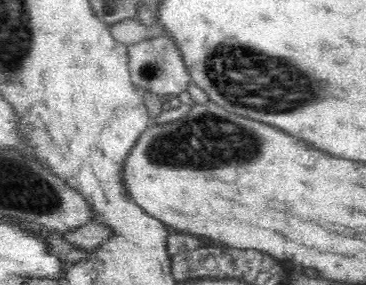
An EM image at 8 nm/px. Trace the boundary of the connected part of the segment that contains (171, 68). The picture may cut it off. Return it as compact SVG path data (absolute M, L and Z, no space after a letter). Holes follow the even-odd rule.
M165 34L131 44L128 47L128 57L131 80L140 91L151 88L147 86L149 74L145 78L145 66L151 68L151 58L155 58L157 62L157 74L159 74L155 80L155 84L159 86L157 94L165 98L175 96L183 92L187 82L191 81L174 41ZM141 60L145 60L143 66Z

